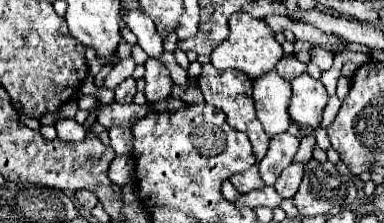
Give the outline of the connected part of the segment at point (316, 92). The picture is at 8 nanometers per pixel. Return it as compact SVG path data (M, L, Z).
M308 72L296 76L292 82L290 116L304 126L316 126L322 120L322 110L328 102L326 88L320 80L314 80Z

